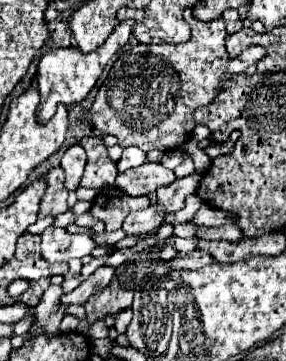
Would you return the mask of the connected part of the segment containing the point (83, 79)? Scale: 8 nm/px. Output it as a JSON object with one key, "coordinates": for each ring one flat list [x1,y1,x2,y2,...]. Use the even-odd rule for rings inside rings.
{"coordinates":[[135,20,119,22,115,26,113,34,107,38,107,42,103,46,99,46,99,50,93,50,91,54,79,54,79,50,75,50,75,48,59,48,59,50,51,50,45,56,41,56,39,64,37,64,37,90,41,96,37,120,49,122,49,118,55,114,59,104,71,106,71,104,83,102,87,98,87,94,91,92,91,88,97,84,97,80,99,80,103,68,107,66,107,62,111,60,111,56,123,44,127,44,127,40,131,38,133,26,135,26]]}

